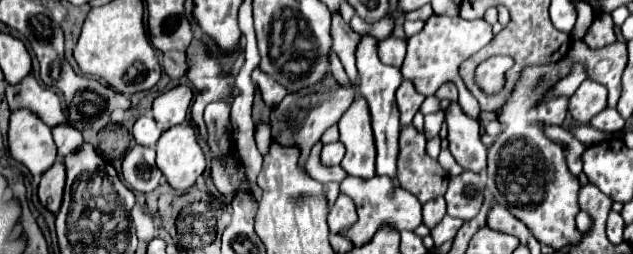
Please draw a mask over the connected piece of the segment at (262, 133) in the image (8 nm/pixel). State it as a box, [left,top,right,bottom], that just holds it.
[255,121,271,155]

